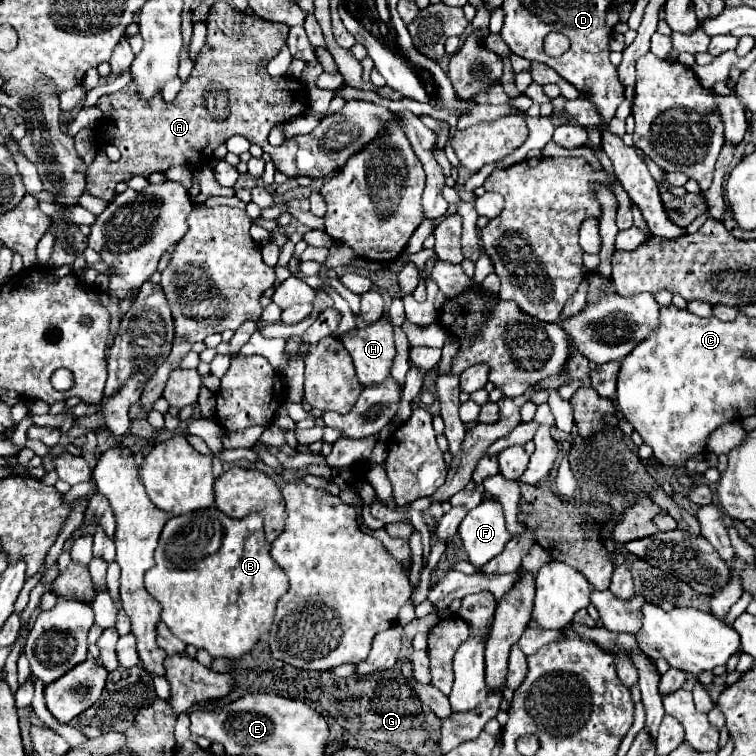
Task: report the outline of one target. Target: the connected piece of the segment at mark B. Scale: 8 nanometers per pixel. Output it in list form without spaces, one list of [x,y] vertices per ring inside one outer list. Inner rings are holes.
[[[212,506],[196,510],[194,514],[170,518],[160,534],[154,562],[156,564],[144,574],[144,586],[162,604],[162,622],[184,644],[210,652],[214,660],[240,660],[248,654],[258,640],[270,632],[276,602],[288,590],[286,574],[278,570],[270,556],[270,544],[264,538],[260,514],[248,514],[242,520],[234,520]]]

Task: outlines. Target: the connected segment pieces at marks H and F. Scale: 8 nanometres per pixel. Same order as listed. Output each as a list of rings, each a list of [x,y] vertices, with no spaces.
[[[374,322],[356,328],[354,336],[342,336],[342,344],[350,352],[358,380],[362,386],[378,384],[390,378],[396,348],[394,334],[388,322]]]
[[[482,500],[476,508],[472,508],[460,522],[458,534],[474,566],[482,566],[490,558],[498,556],[498,552],[510,540],[498,500]]]

